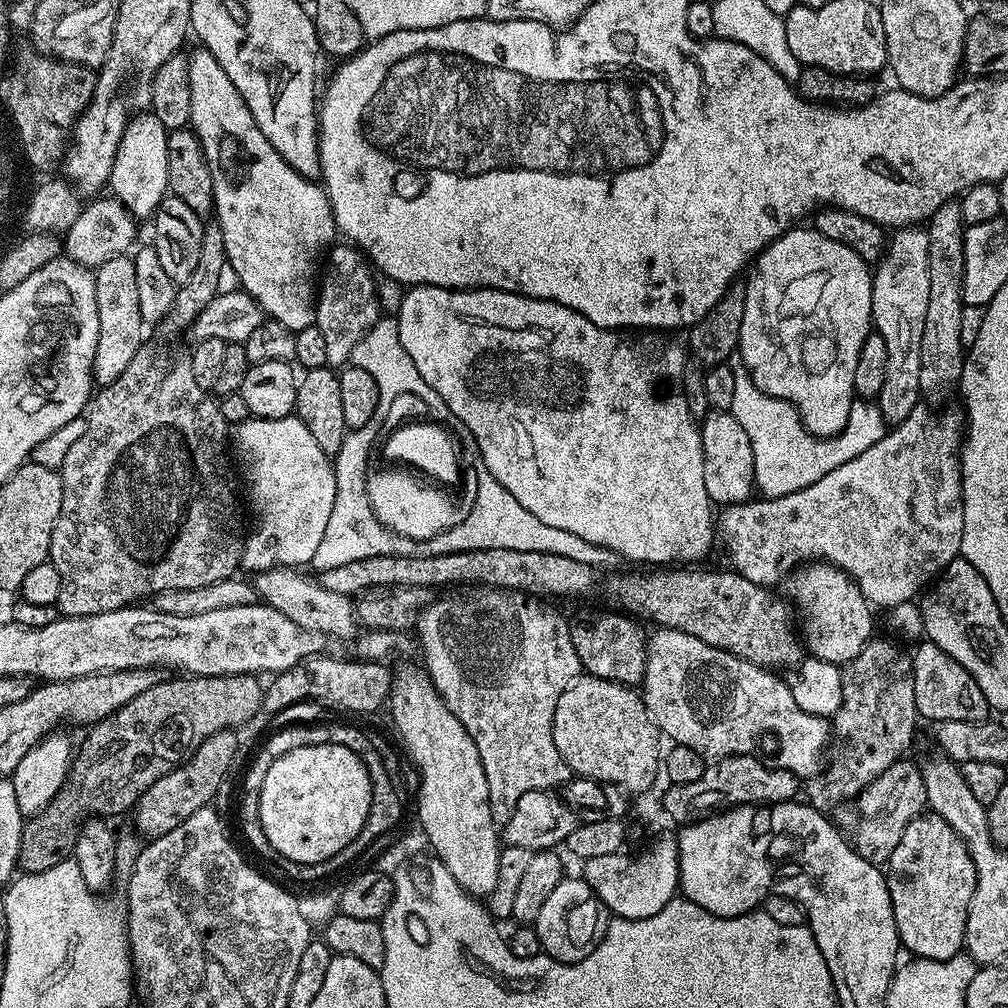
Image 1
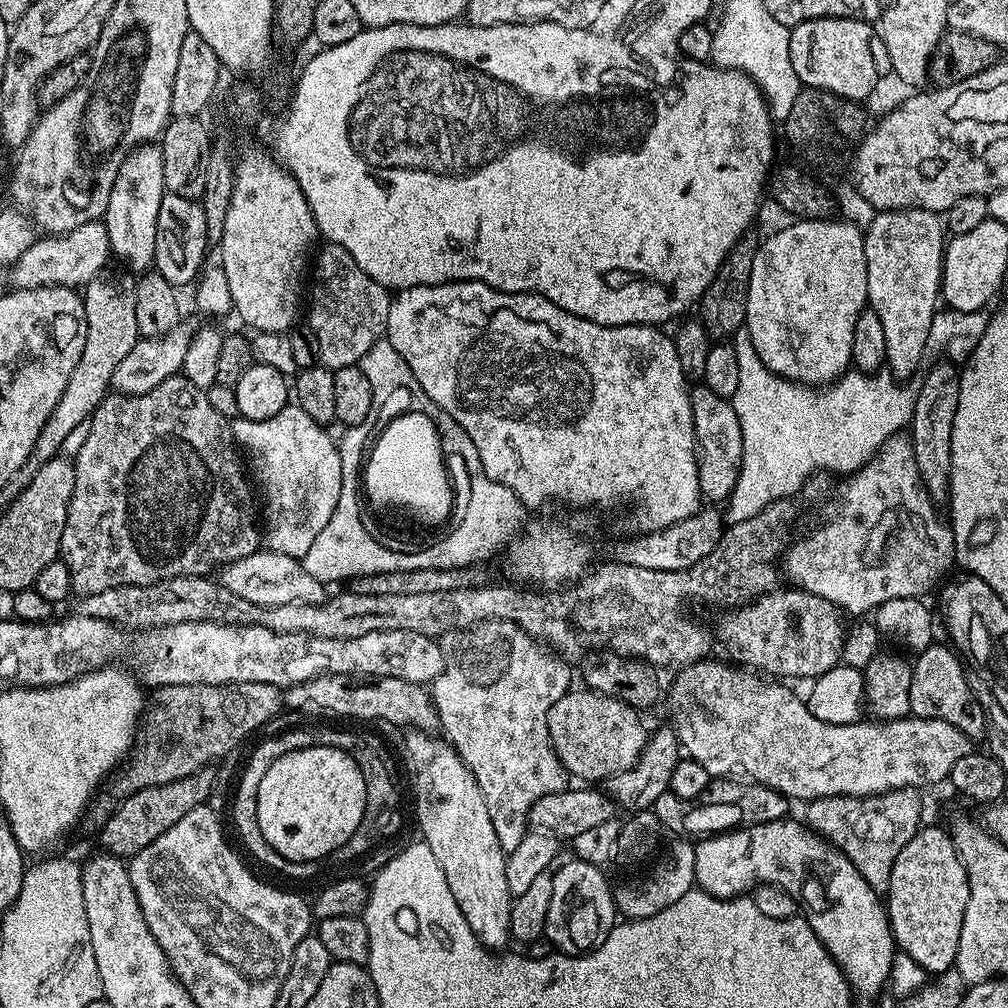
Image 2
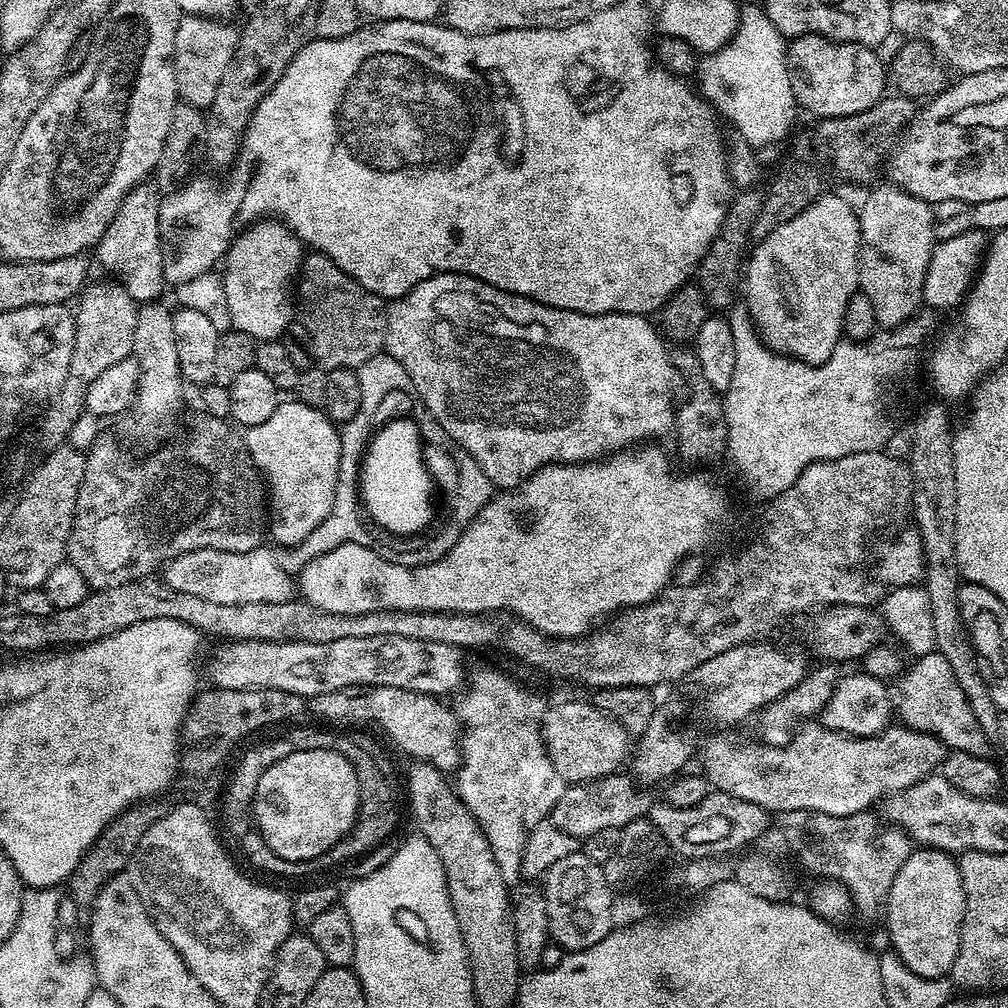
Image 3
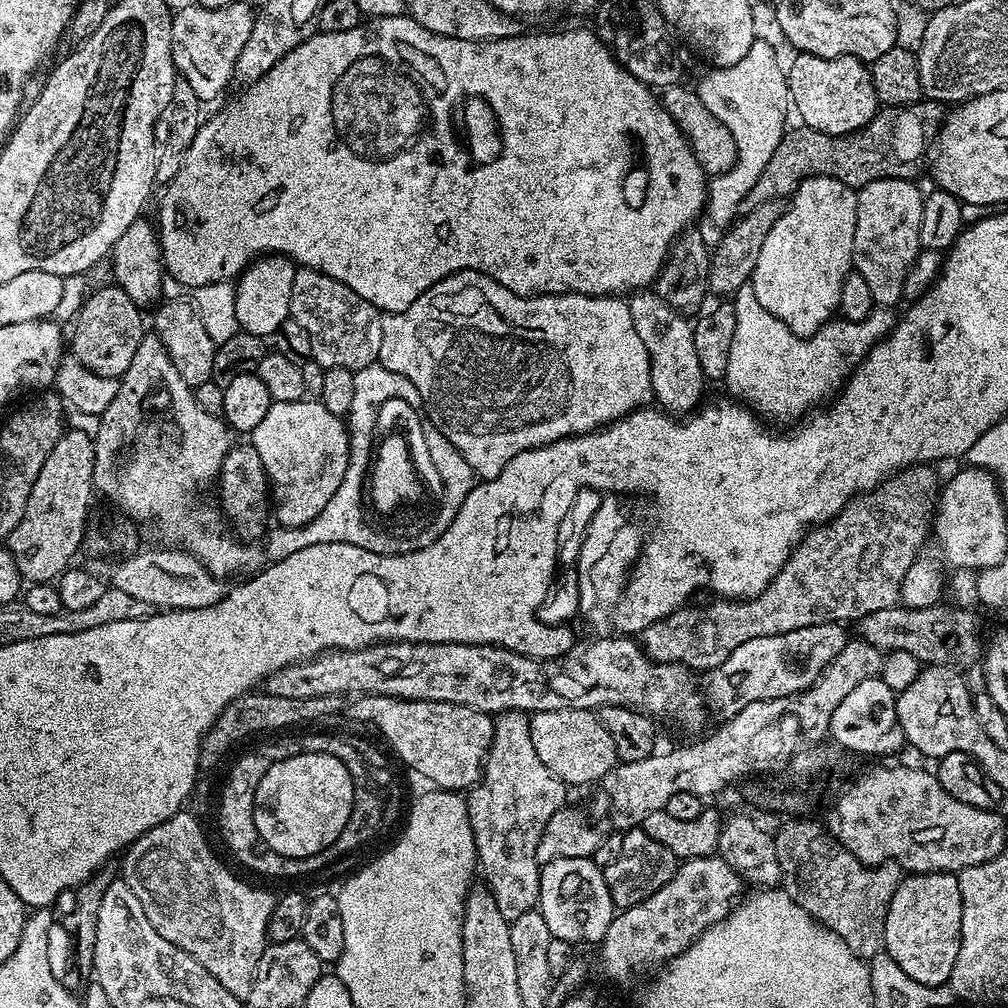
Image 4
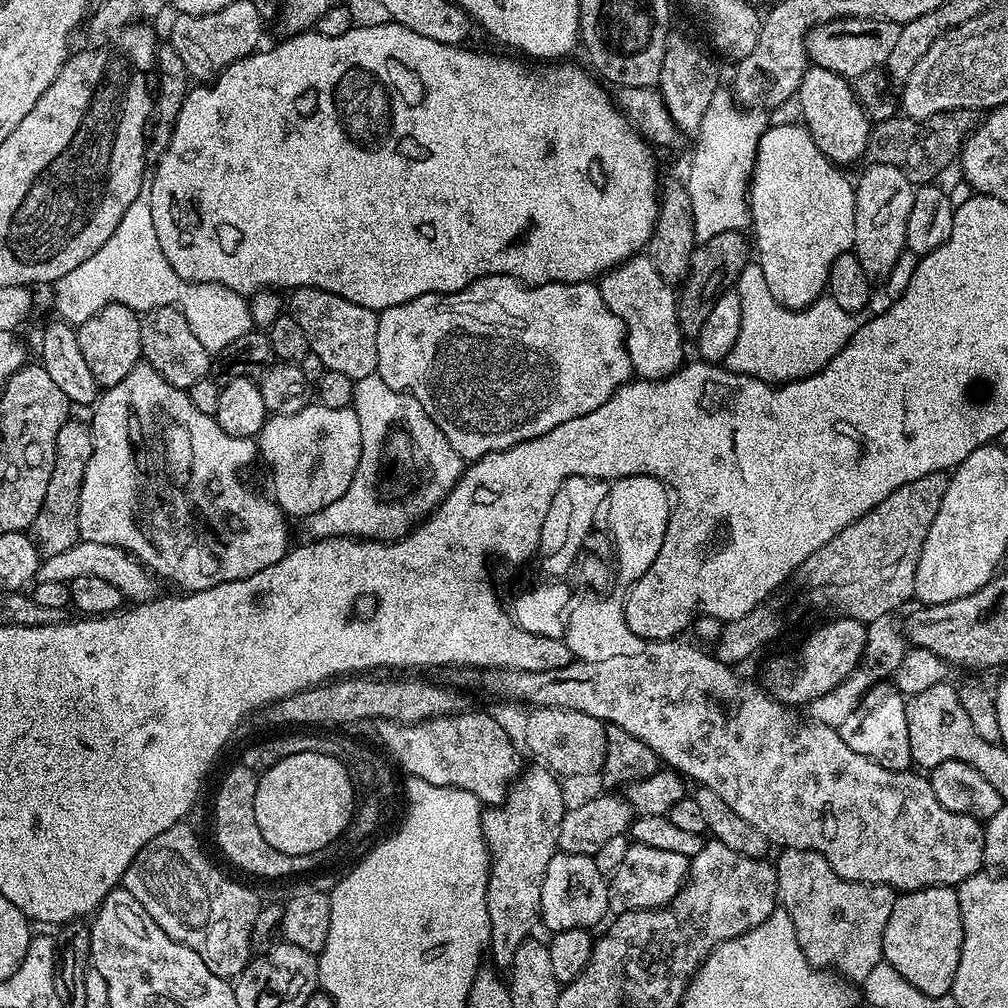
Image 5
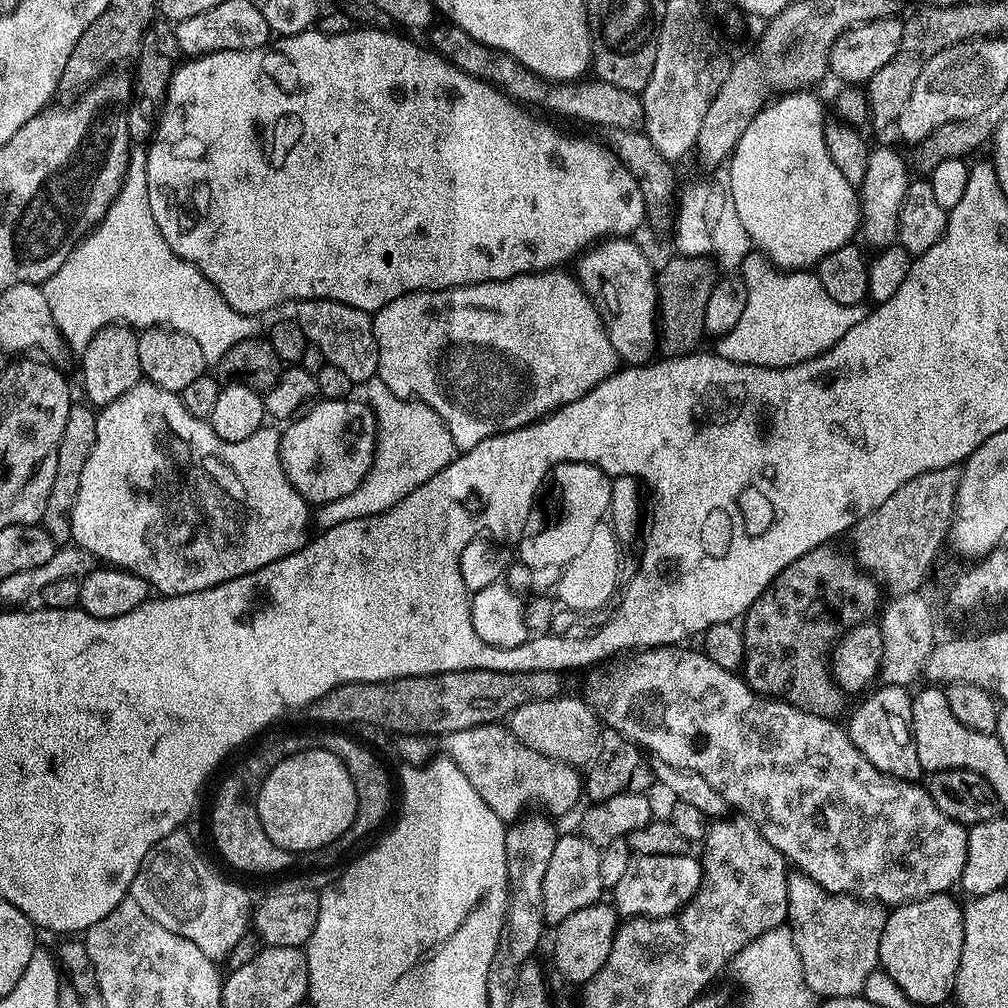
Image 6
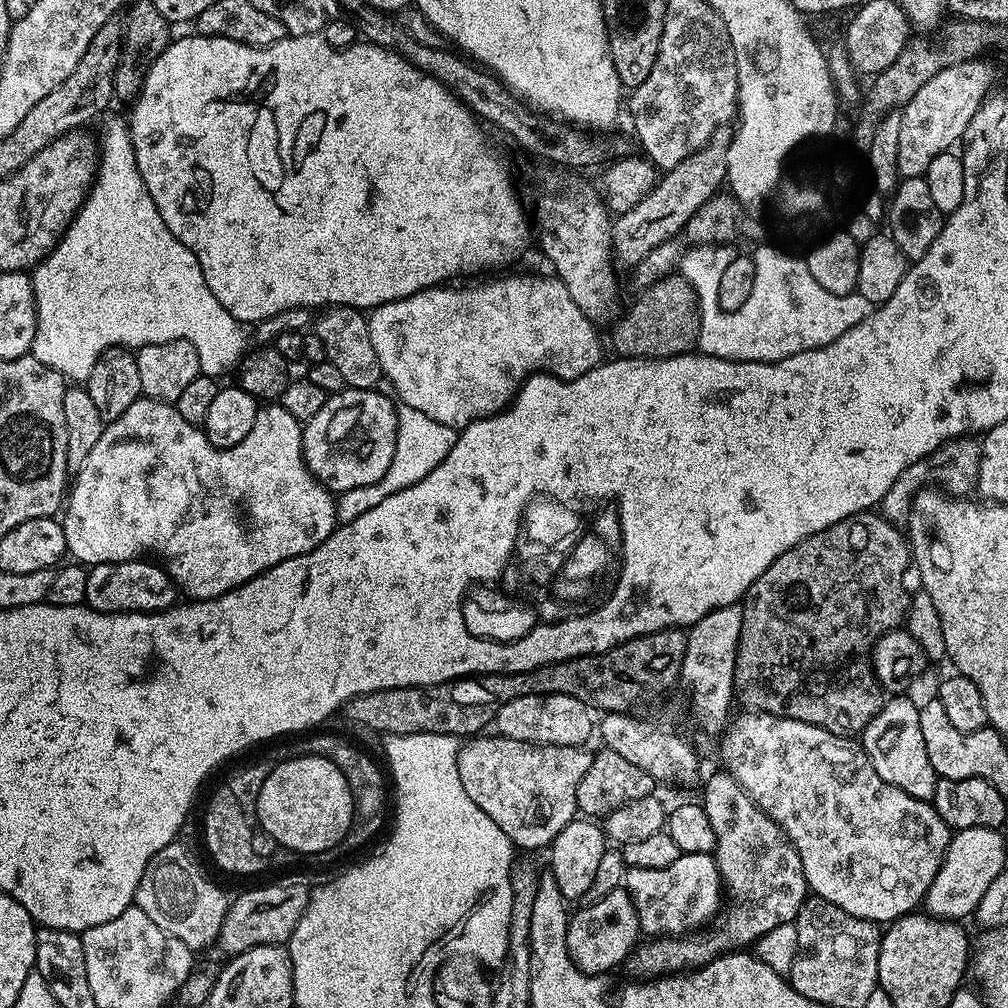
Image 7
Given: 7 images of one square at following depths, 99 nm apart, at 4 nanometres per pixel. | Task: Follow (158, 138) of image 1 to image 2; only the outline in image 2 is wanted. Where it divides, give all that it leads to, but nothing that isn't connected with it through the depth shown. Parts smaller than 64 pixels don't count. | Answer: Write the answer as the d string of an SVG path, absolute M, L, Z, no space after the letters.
M140 145L127 156L118 177L104 215L111 253L124 260L131 271L142 274L149 271L156 259L158 212L165 196L165 179L161 150L157 145Z

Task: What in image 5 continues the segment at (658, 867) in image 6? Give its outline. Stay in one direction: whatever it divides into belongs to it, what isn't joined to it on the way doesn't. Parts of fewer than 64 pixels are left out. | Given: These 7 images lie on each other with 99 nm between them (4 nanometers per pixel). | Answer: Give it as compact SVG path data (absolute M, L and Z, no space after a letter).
M629 843L626 855L618 870L611 873L607 890L608 911L617 916L622 913L636 912L638 909L660 908L669 904L680 892L688 879L689 857L670 854L670 850L655 849L642 843Z

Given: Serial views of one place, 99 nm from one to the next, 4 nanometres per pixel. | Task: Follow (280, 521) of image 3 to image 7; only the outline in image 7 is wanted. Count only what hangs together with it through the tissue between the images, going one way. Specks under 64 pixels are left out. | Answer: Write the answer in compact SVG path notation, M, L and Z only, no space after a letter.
M345 387L343 392L331 393L328 401L303 425L304 460L317 480L324 483L325 488L339 494L346 490L354 490L358 486L370 486L390 470L390 462L394 462L396 439L398 438L397 405L392 405L391 395L383 396L380 390L371 388Z

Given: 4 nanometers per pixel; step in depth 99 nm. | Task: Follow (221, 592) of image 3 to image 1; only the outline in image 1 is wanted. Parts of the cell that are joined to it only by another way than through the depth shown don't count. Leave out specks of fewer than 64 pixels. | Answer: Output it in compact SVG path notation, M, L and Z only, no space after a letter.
M281 567L255 573L254 587L257 597L274 610L286 614L290 622L298 622L298 626L306 630L324 632L330 638L336 639L337 636L340 640L351 641L357 635L356 628L358 629L353 601L342 594L334 594L334 590L326 590L315 579L307 580L306 577L299 576L300 574L295 568Z

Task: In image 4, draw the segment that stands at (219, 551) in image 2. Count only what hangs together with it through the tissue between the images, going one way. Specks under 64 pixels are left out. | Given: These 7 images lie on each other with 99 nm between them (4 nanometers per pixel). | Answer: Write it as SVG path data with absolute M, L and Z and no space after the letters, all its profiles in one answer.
M236 442L229 448L228 456L220 467L219 488L223 515L235 535L244 542L259 541L270 524L270 485L268 475L264 473L262 458L258 458L258 450L254 450L251 442Z

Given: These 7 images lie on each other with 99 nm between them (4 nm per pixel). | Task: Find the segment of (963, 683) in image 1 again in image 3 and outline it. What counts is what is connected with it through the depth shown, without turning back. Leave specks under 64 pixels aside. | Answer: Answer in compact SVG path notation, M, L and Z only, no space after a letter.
M934 651L925 656L915 657L907 665L898 692L898 716L907 727L937 736L945 749L954 752L965 752L975 756L993 755L993 741L978 726L978 718L974 718L974 710L970 710L970 702L966 694L962 694L962 686L958 686L958 678L954 678L954 670L950 670L950 662L942 658L940 652Z

